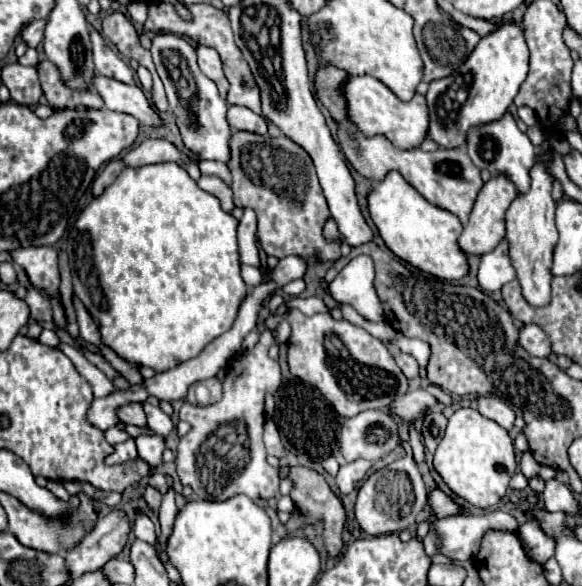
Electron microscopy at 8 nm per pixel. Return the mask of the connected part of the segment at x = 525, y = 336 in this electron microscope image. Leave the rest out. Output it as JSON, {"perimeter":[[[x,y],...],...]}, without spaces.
{"perimeter":[[[527,324],[519,330],[519,344],[525,348],[525,352],[529,356],[539,356],[545,358],[551,352],[551,344],[549,338],[545,336],[545,332],[535,326],[535,324]]]}

